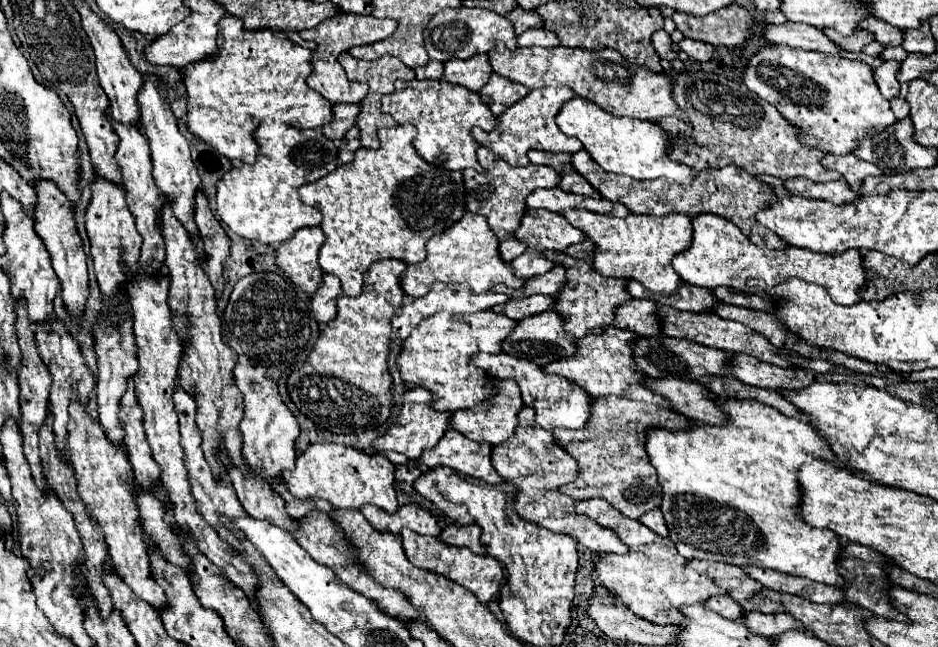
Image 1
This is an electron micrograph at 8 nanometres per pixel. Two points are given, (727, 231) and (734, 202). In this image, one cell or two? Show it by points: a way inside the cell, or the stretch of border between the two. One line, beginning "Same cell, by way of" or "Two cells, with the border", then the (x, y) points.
Two cells, with the border (693, 218), (702, 213), (724, 217), (724, 219), (728, 219), (728, 221), (732, 221), (734, 225), (737, 225), (748, 239), (755, 243), (760, 243)

